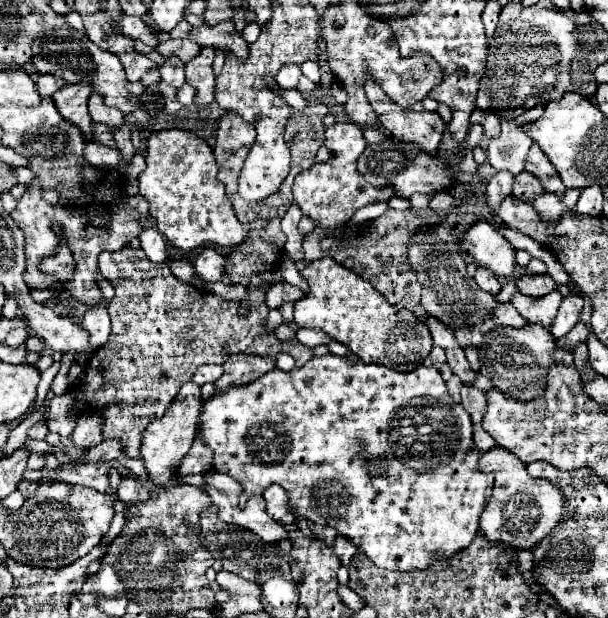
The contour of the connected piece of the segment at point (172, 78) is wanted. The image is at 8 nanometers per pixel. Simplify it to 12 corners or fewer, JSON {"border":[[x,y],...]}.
{"border":[[166,58],[160,80],[174,88],[184,84],[184,62]]}

